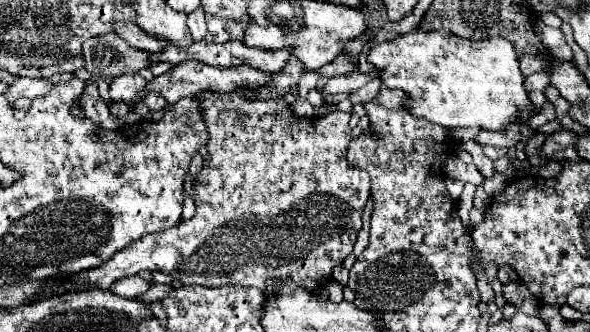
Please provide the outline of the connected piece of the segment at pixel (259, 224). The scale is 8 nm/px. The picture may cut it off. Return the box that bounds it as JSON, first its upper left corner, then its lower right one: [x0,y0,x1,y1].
[71,91,371,291]

